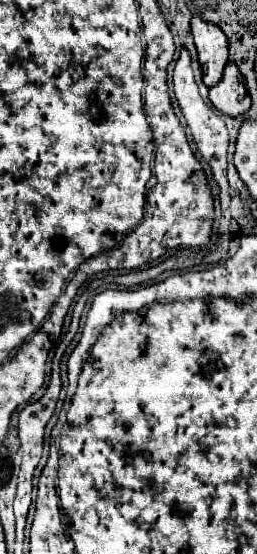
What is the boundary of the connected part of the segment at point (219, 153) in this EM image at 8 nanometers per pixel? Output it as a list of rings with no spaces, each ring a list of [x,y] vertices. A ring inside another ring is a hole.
[[[187,49],[181,51],[175,69],[173,69],[173,91],[175,91],[175,99],[183,111],[183,117],[193,133],[193,143],[197,147],[197,151],[201,153],[201,157],[209,163],[211,171],[213,171],[213,179],[219,185],[219,203],[229,203],[229,193],[227,193],[227,145],[229,145],[229,135],[223,123],[223,117],[219,117],[213,109],[209,109],[197,89],[197,83],[193,79],[193,71],[191,71],[191,57],[187,53]]]

